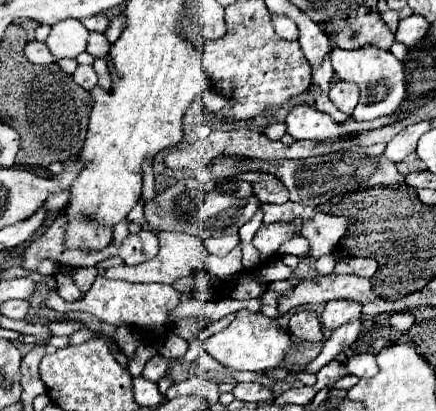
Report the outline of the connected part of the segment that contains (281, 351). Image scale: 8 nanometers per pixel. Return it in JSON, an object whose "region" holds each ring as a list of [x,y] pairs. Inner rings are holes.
{"region":[[[239,309],[235,319],[225,327],[223,331],[211,335],[205,341],[205,351],[219,361],[221,365],[233,369],[233,371],[265,371],[277,367],[287,353],[295,351],[295,345],[291,343],[289,335],[279,327],[277,319],[269,319],[263,313],[249,313],[247,309]]]}

